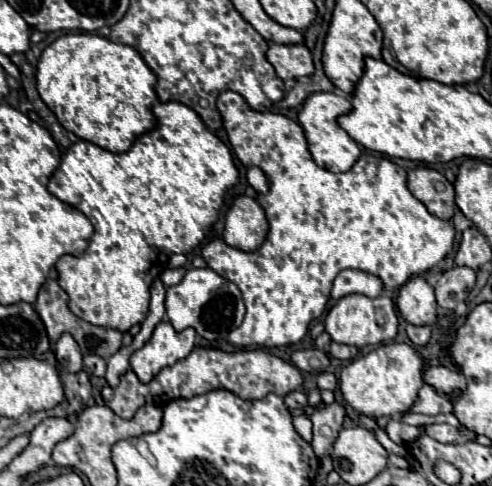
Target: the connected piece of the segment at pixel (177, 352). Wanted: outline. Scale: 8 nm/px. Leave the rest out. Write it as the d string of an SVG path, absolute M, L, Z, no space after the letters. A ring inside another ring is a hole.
M162 321L154 329L152 339L130 357L132 371L142 383L150 383L152 377L158 375L164 367L170 367L176 361L184 359L194 349L194 339L194 329L176 333L168 321Z

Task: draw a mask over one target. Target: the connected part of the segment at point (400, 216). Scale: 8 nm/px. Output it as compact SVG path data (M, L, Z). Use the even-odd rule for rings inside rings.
M224 91L218 95L218 111L224 117L228 141L236 157L244 165L260 167L270 179L270 191L258 195L258 203L264 207L270 231L262 249L244 253L228 247L222 239L212 239L202 247L202 257L210 269L238 285L246 303L246 315L238 329L228 335L228 343L246 349L270 349L296 345L308 331L314 319L320 319L330 301L330 289L336 275L344 269L358 269L376 275L384 291L400 289L410 277L438 265L454 247L454 227L448 221L434 217L406 187L406 171L386 157L364 153L356 165L346 173L332 173L314 163L304 129L276 113L252 111L246 101L234 93ZM270 257L274 263L262 265L262 259Z

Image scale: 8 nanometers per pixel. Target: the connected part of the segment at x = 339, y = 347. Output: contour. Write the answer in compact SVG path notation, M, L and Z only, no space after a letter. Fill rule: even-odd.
M332 343L330 345L330 355L336 357L336 359L342 359L342 361L352 359L352 347L342 345L342 343Z

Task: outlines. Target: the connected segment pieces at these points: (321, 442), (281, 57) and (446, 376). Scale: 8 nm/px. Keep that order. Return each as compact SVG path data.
M332 403L324 409L316 409L310 417L312 421L312 449L316 453L316 457L326 457L332 449L332 443L336 441L340 429L342 429L342 421L344 421L344 407L340 403Z
M270 43L266 57L274 65L274 69L282 81L310 77L314 73L312 55L304 45L288 47L288 45Z
M444 365L426 367L422 379L426 385L434 387L444 397L450 397L450 393L454 391L466 391L466 377L462 377L458 369L448 369Z

